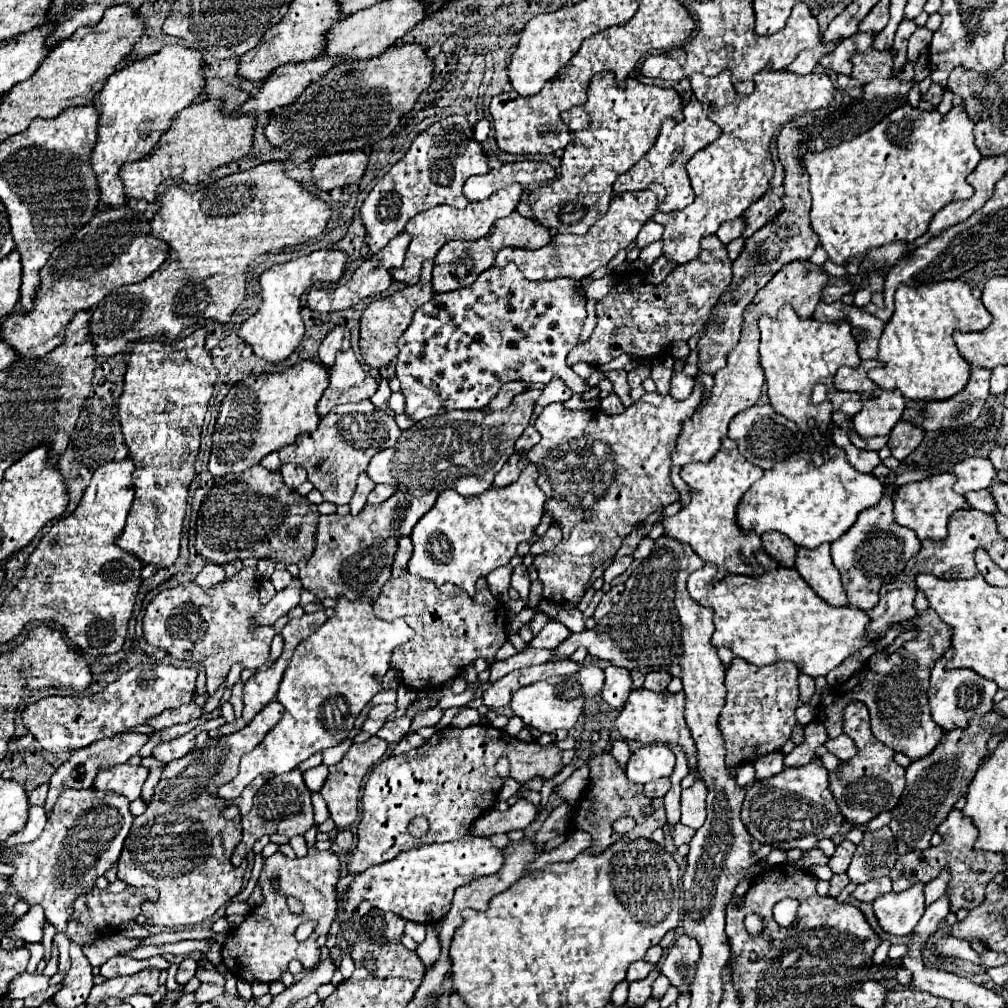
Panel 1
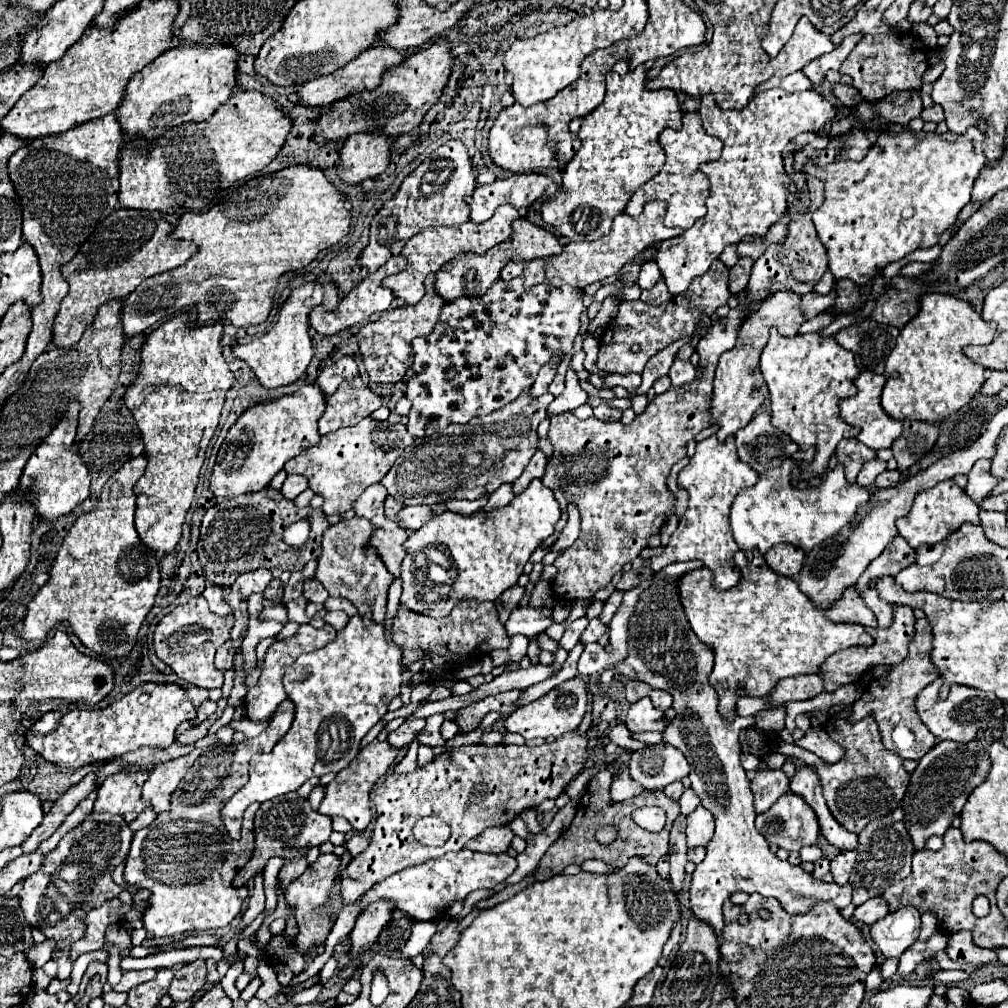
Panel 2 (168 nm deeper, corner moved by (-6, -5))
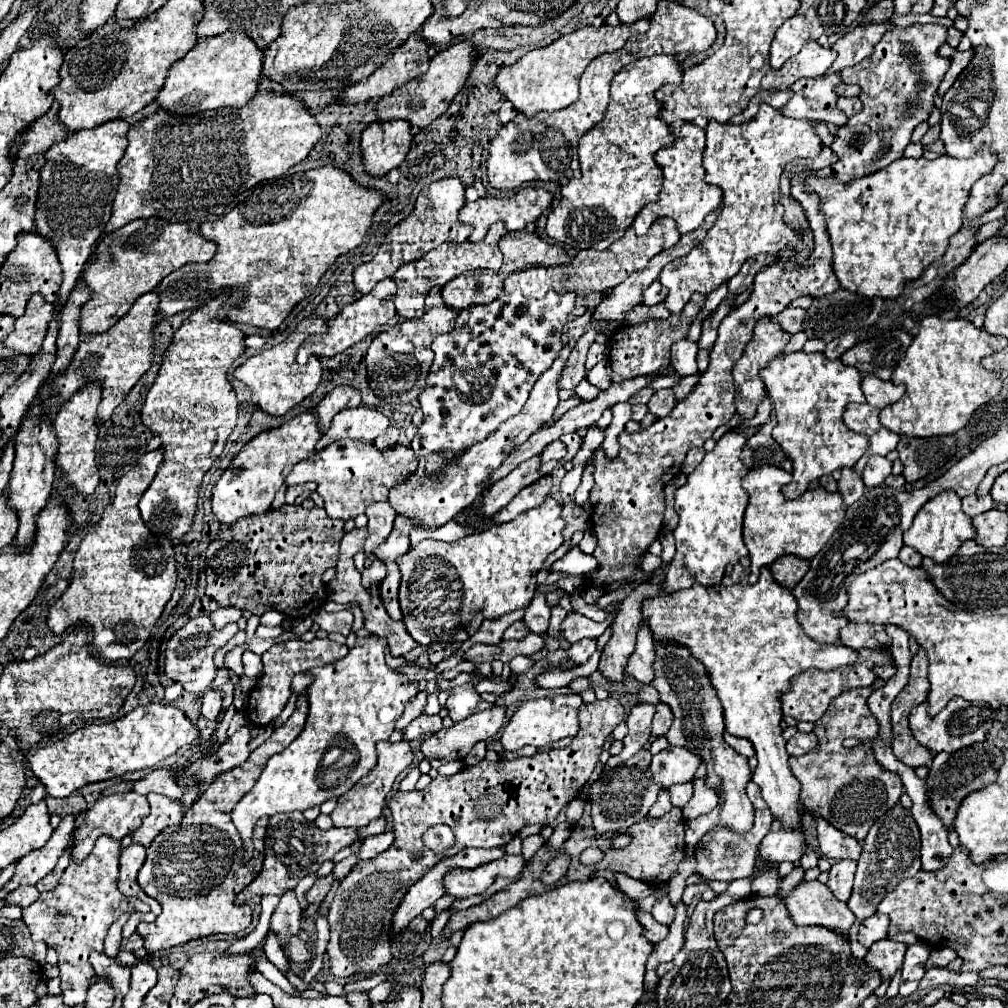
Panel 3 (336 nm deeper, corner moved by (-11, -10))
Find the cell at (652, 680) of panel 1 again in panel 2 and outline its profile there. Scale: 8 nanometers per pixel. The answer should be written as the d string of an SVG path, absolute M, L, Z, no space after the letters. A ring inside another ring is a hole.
M654 689L654 691L650 693L650 699L652 699L654 707L656 707L656 709L662 709L662 711L666 711L666 709L672 705L672 695L666 693L666 691L660 691L660 689Z

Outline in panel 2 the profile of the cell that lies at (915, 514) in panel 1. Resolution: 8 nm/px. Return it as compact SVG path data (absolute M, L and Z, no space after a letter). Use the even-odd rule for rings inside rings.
M952 479L950 481L942 481L938 485L934 485L932 489L926 489L922 493L916 495L912 511L896 521L898 533L908 541L910 547L920 547L920 545L936 545L940 541L944 541L950 533L954 533L962 523L980 523L980 507L976 505L976 501L972 501L964 489L960 489Z

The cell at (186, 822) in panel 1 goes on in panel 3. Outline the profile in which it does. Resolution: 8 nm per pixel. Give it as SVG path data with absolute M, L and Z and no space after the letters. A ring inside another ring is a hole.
M299 696L293 716L281 728L277 728L265 744L253 750L243 766L217 776L195 800L195 804L185 812L181 824L167 828L167 832L161 832L151 842L151 848L147 850L147 860L137 878L141 890L147 896L155 898L163 908L153 924L137 926L137 934L143 938L149 956L211 934L239 934L251 924L251 908L235 906L235 896L249 882L253 882L263 868L263 840L269 817L265 816L257 821L252 838L255 842L255 854L247 864L243 864L243 844L235 824L231 822L231 810L235 808L239 798L243 798L253 788L267 760L273 754L285 750L301 734L307 714L309 700L307 696Z

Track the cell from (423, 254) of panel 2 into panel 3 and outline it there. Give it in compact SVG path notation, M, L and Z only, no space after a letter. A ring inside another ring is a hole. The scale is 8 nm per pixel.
M495 222L487 236L473 244L473 242L463 242L463 244L441 244L439 248L431 250L423 260L415 260L411 264L405 264L403 268L399 268L393 276L395 284L397 284L397 294L393 296L393 302L395 302L395 308L397 308L397 314L407 318L407 320L413 320L413 318L421 318L423 312L425 312L425 296L429 294L429 290L433 286L445 286L449 280L461 276L461 274L467 274L471 270L499 270L503 266L503 254L499 252L499 238L505 234L505 228L503 224Z

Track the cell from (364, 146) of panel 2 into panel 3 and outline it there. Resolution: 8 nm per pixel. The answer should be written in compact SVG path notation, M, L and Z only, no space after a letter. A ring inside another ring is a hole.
M375 120L363 130L361 148L363 164L371 176L385 176L389 170L397 168L413 142L411 124L407 120L381 122Z

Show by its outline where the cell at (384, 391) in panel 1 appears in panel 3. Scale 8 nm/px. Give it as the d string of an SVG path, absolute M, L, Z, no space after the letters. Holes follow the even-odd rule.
M391 426L373 444L375 444L377 450L389 450L389 448L393 448L397 444L397 438L399 438L399 430Z

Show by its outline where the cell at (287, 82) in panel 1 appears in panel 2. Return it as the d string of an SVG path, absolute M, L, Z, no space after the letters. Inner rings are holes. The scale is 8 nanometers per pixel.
M376 45L372 49L366 49L354 61L350 61L348 65L336 69L334 73L318 77L310 83L304 83L302 89L298 91L298 105L302 105L302 107L326 107L334 99L344 99L346 95L352 95L354 91L374 89L374 87L378 87L382 71L386 71L386 67L394 67L394 65L402 63L402 59L404 59L404 55L400 55L398 51L390 51L390 47Z

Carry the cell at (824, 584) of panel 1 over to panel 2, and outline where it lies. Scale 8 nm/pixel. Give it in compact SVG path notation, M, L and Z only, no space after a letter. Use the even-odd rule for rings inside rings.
M848 587L838 601L834 601L826 609L826 617L834 623L860 623L860 625L870 625L876 627L876 617L874 613L862 605L860 595L856 593L854 587Z

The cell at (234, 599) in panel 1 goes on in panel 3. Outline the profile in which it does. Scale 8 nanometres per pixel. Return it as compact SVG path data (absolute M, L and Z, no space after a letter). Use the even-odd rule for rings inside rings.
M197 616L193 620L189 620L167 644L167 656L165 656L165 674L173 680L173 682L179 682L187 692L205 692L215 674L217 674L217 668L213 664L213 656L215 652L225 646L235 634L237 634L237 624L229 624L227 628L223 630L217 630L213 624L211 624L211 618L209 616Z

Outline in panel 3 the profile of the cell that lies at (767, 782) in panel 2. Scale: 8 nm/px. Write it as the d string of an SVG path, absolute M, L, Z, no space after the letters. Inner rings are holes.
M755 782L747 784L747 796L753 804L753 812L755 812L755 822L753 828L747 834L735 834L731 830L727 830L725 826L717 826L713 830L709 830L701 842L695 848L695 858L697 858L697 868L695 872L701 874L707 880L737 880L737 878L747 878L751 876L753 868L755 868L755 860L757 860L757 848L761 844L761 840L765 838L765 834L771 828L773 816L767 808L767 804L763 804L763 798L759 796L759 786Z

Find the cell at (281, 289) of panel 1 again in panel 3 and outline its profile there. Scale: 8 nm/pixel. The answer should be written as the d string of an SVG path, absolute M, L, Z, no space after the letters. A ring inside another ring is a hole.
M307 318L297 326L297 330L293 334L289 334L289 338L285 342L281 342L269 350L263 350L261 354L245 360L239 368L235 368L233 376L253 392L253 404L255 406L259 406L263 412L267 412L271 416L283 416L315 392L315 388L321 382L321 374L323 374L319 358L311 356L307 366L299 366L295 362L295 354L297 354L297 348L301 346L303 338L307 338L311 334L323 334L323 332L327 332L325 320Z

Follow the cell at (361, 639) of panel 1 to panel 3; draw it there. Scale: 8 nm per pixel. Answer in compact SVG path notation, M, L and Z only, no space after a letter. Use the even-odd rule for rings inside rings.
M369 636L369 638L357 638L355 648L349 650L349 654L329 666L313 668L309 674L313 676L313 682L307 688L309 696L309 718L305 722L303 732L279 754L271 756L265 770L261 772L257 784L251 792L247 792L237 806L233 808L233 824L237 826L245 848L243 862L253 856L253 828L255 822L263 816L275 816L275 814L287 814L287 812L305 812L307 808L321 806L323 802L331 798L339 798L343 792L353 788L363 776L367 776L375 764L377 764L377 752L375 744L379 740L389 740L391 732L395 730L397 718L403 714L405 706L417 696L419 688L411 686L409 678L403 674L393 672L385 664L385 646L383 638Z

